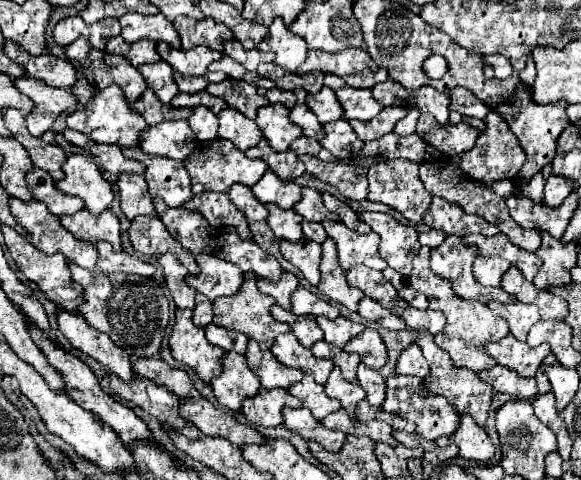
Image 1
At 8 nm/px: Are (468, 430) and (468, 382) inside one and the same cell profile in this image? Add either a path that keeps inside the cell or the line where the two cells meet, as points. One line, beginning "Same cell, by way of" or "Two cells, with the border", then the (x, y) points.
Two cells, with the border (460, 415), (466, 414), (472, 416), (473, 420), (476, 420), (476, 423), (483, 427)

